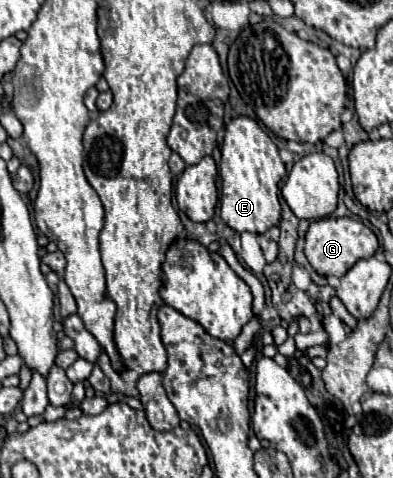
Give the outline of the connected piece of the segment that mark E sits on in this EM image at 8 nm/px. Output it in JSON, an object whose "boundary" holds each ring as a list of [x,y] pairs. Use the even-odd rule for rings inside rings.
{"boundary":[[[236,117],[226,125],[222,143],[222,221],[236,233],[266,233],[282,219],[278,201],[278,185],[286,169],[278,155],[278,147],[250,117]]]}

